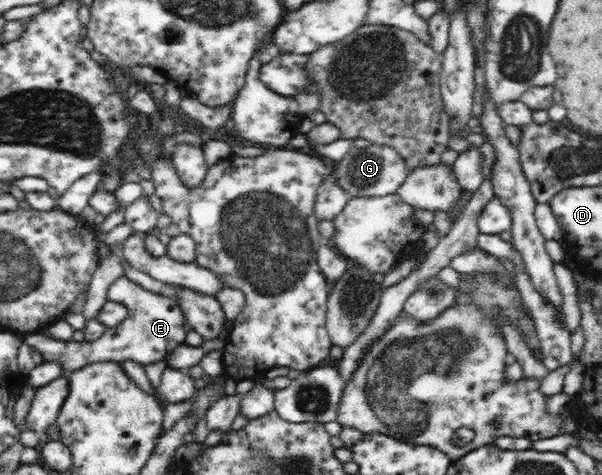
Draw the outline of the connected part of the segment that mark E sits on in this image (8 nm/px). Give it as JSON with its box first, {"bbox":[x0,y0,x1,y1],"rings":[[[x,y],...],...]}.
{"bbox":[22,276,192,373],"rings":[[[126,276],[109,287],[107,298],[126,306],[128,314],[118,326],[107,328],[97,340],[63,342],[42,331],[32,331],[22,334],[23,342],[40,351],[44,362],[60,363],[64,373],[98,361],[122,364],[129,360],[142,365],[165,361],[178,346],[185,345],[186,336],[192,327],[186,322],[186,315],[182,313],[180,305],[172,298],[144,290]]]}

